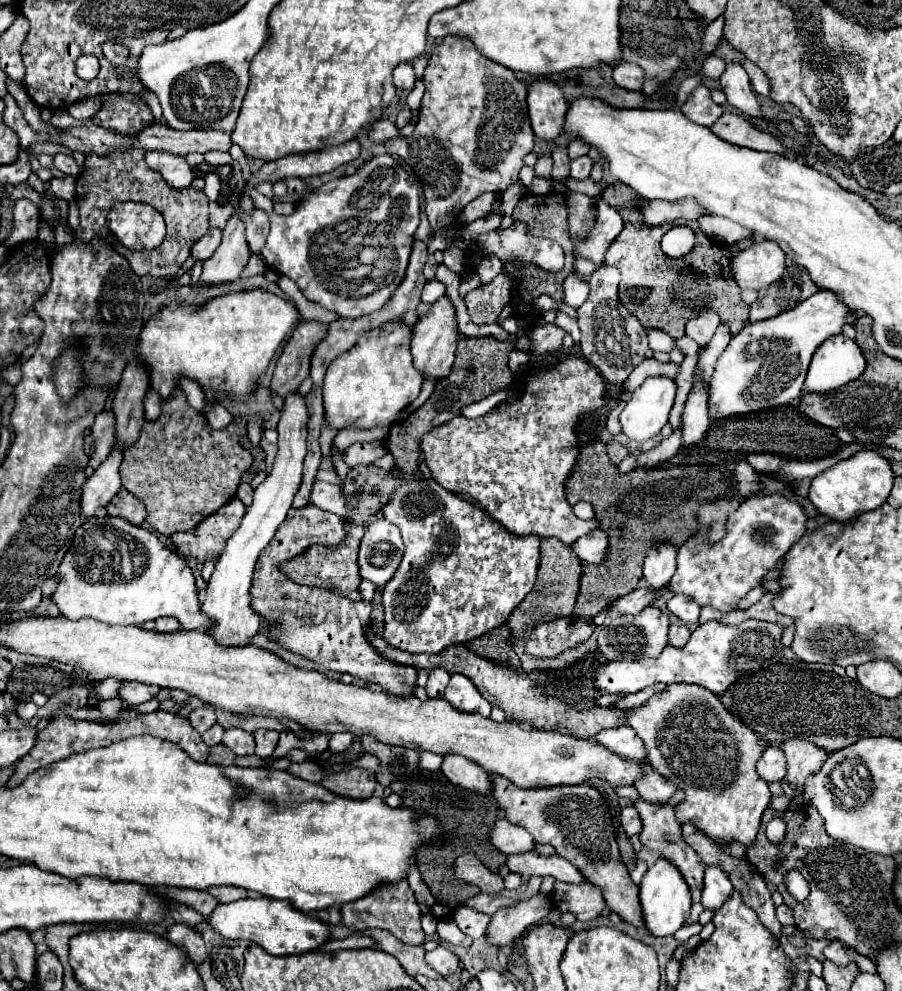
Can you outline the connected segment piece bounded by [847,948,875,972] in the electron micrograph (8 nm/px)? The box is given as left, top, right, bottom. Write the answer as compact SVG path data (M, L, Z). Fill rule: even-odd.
M847 948L847 952L851 954L851 962L855 962L861 972L875 972L875 964L869 958L863 958L861 954L855 954L851 948Z

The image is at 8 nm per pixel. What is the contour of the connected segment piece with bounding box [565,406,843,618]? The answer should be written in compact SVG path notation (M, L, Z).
M781 406L781 408L771 408L763 410L757 414L749 416L739 416L739 418L729 418L729 420L719 420L713 424L713 428L705 434L705 438L693 446L693 448L683 448L677 456L667 460L665 464L651 468L651 470L641 470L635 468L627 474L621 474L605 456L605 444L599 440L595 444L589 444L589 440L581 434L579 436L579 458L575 462L573 474L565 482L565 498L567 500L587 500L595 508L595 516L601 522L601 528L609 534L609 558L601 564L583 564L583 580L581 580L581 594L575 604L575 616L583 618L593 618L597 616L607 604L611 604L617 596L625 596L627 592L637 588L641 568L643 568L643 558L647 554L647 548L655 540L671 540L675 546L681 546L691 532L695 530L695 512L703 502L715 500L719 494L727 492L731 482L731 472L735 468L735 462L745 460L749 452L771 452L771 454L783 454L785 460L819 460L825 456L831 456L843 448L841 440L831 428L825 428L805 414L799 412L797 406Z

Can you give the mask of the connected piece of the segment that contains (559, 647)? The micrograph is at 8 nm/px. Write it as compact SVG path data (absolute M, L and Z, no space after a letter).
M557 618L557 620L551 620L551 622L543 622L539 624L531 634L529 638L525 640L525 652L533 658L557 658L561 652L573 648L573 646L579 646L583 644L595 630L593 622L591 626L573 626L577 618Z

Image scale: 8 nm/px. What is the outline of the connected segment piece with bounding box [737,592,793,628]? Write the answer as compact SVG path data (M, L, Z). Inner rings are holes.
M769 592L769 594L765 594L765 596L761 596L761 600L759 600L757 604L753 604L751 608L739 610L739 612L737 612L737 624L741 624L743 620L749 620L749 618L755 618L755 620L775 622L775 624L779 624L779 626L783 626L783 628L793 626L793 620L791 620L789 616L781 616L779 612L773 610L773 606L771 606L771 600L773 600L773 598L775 598L775 594Z

